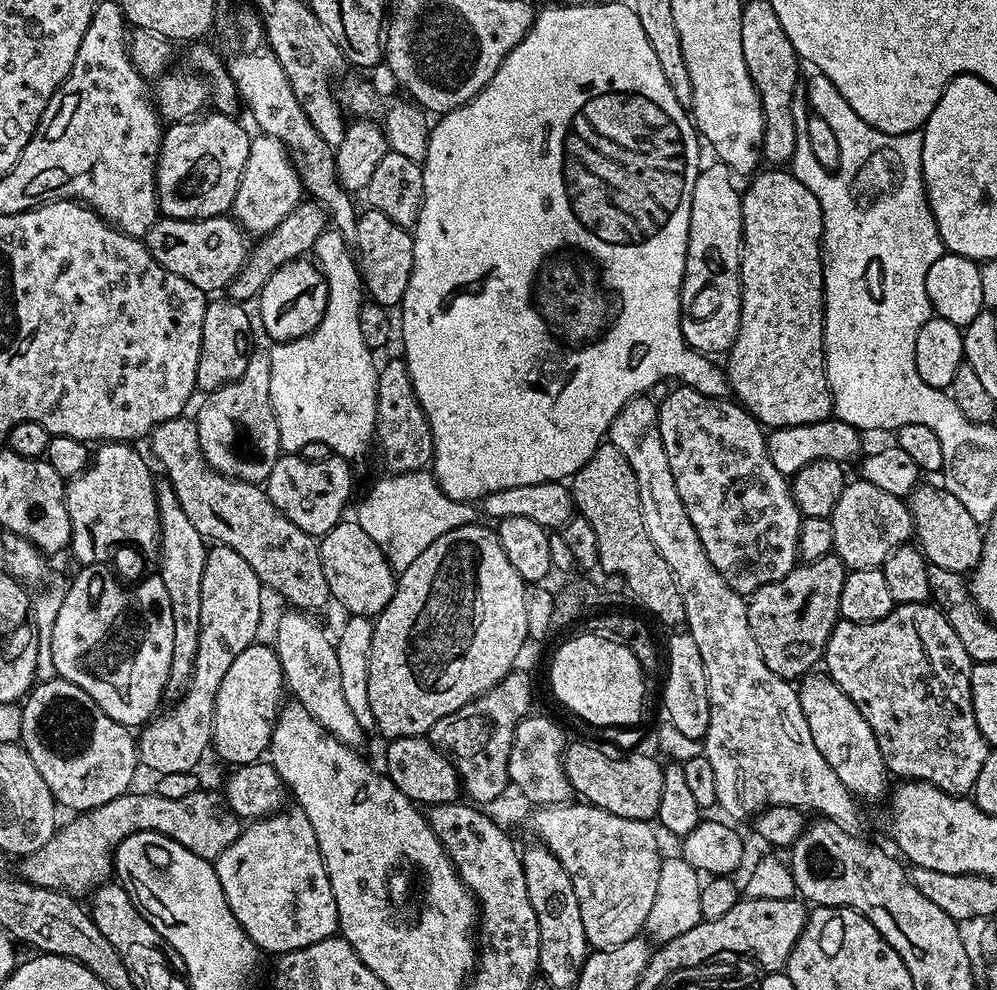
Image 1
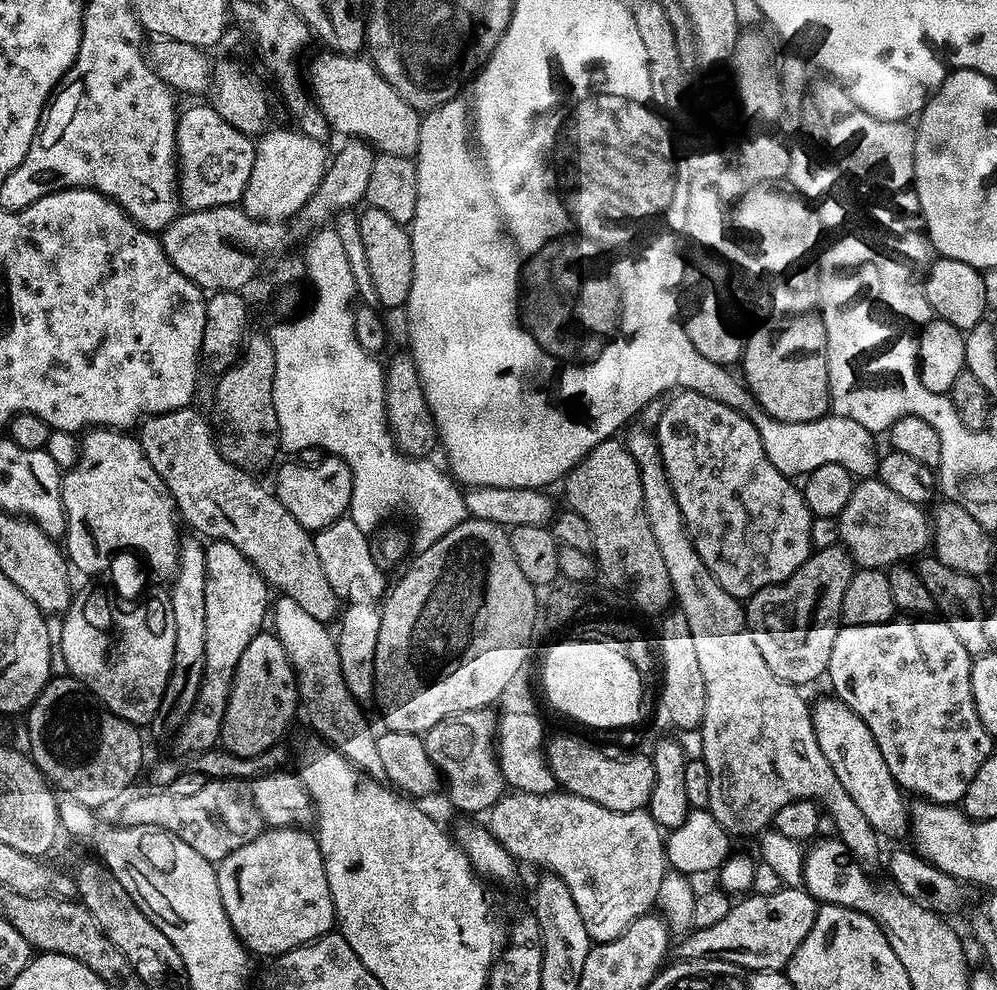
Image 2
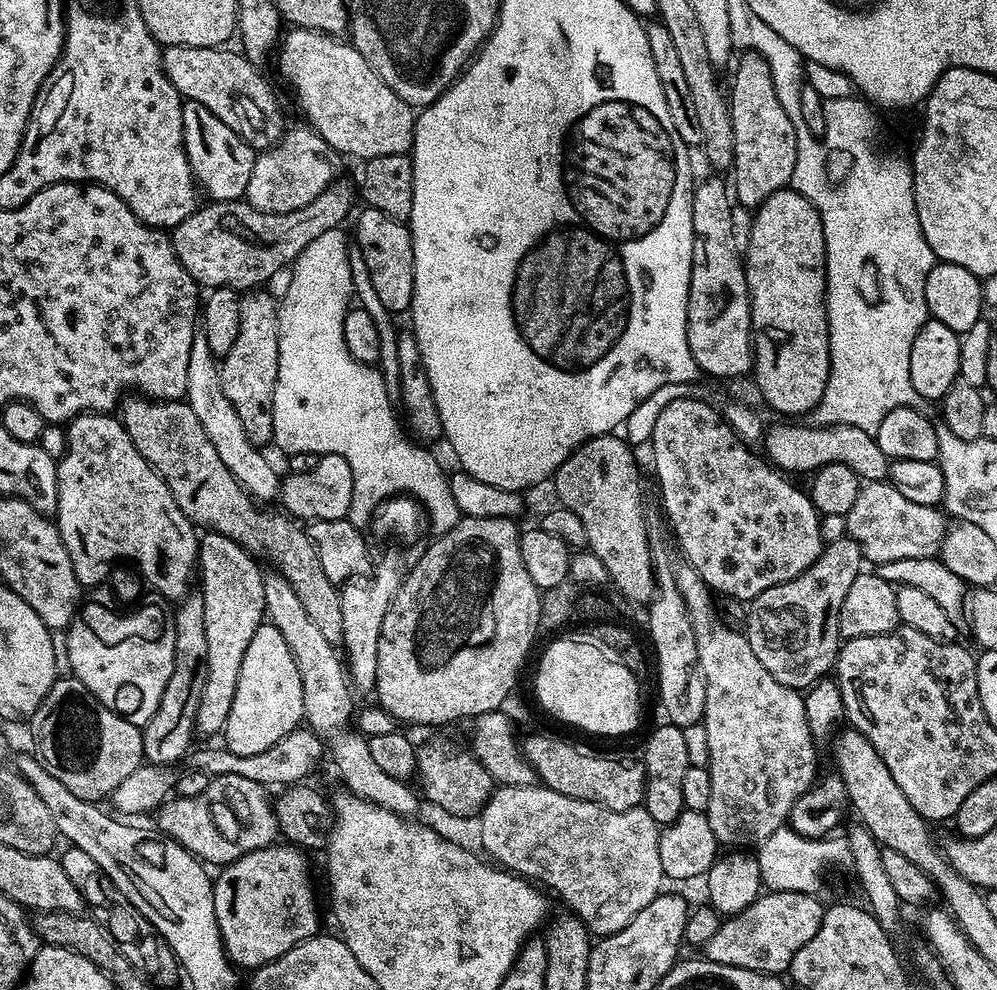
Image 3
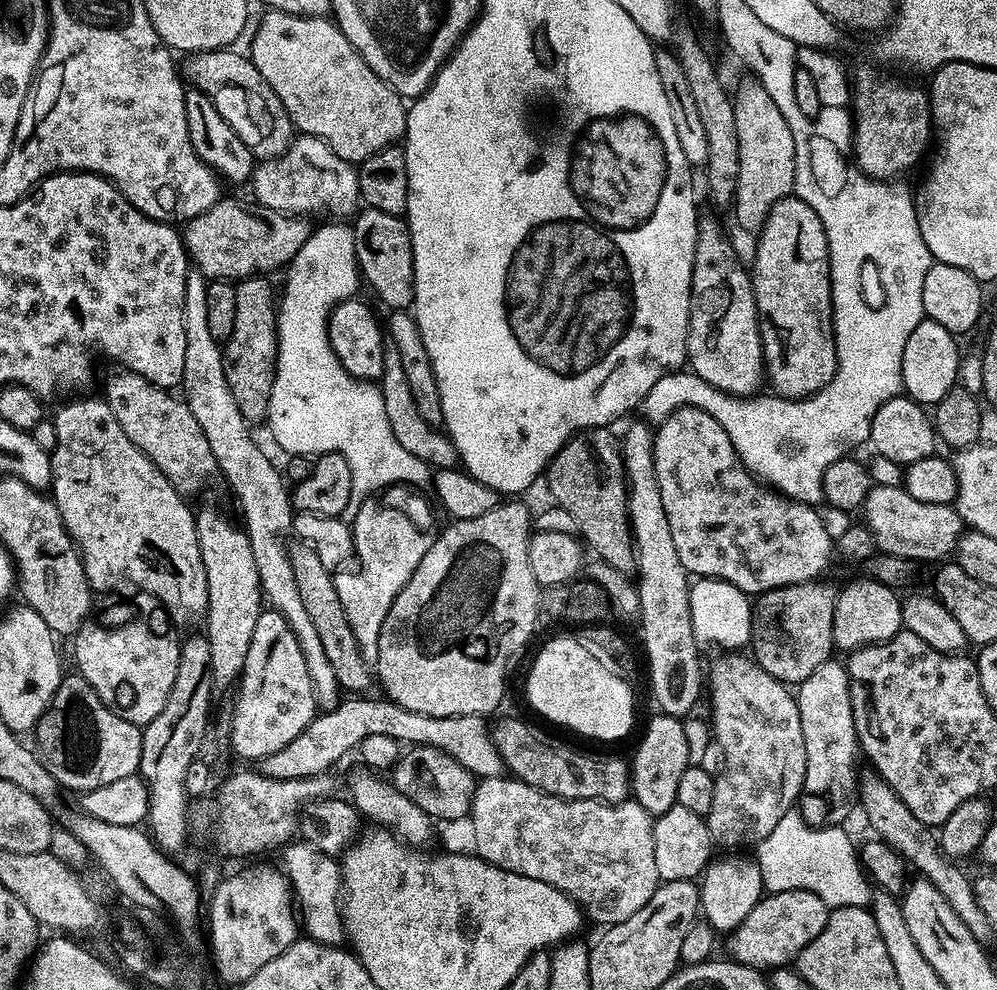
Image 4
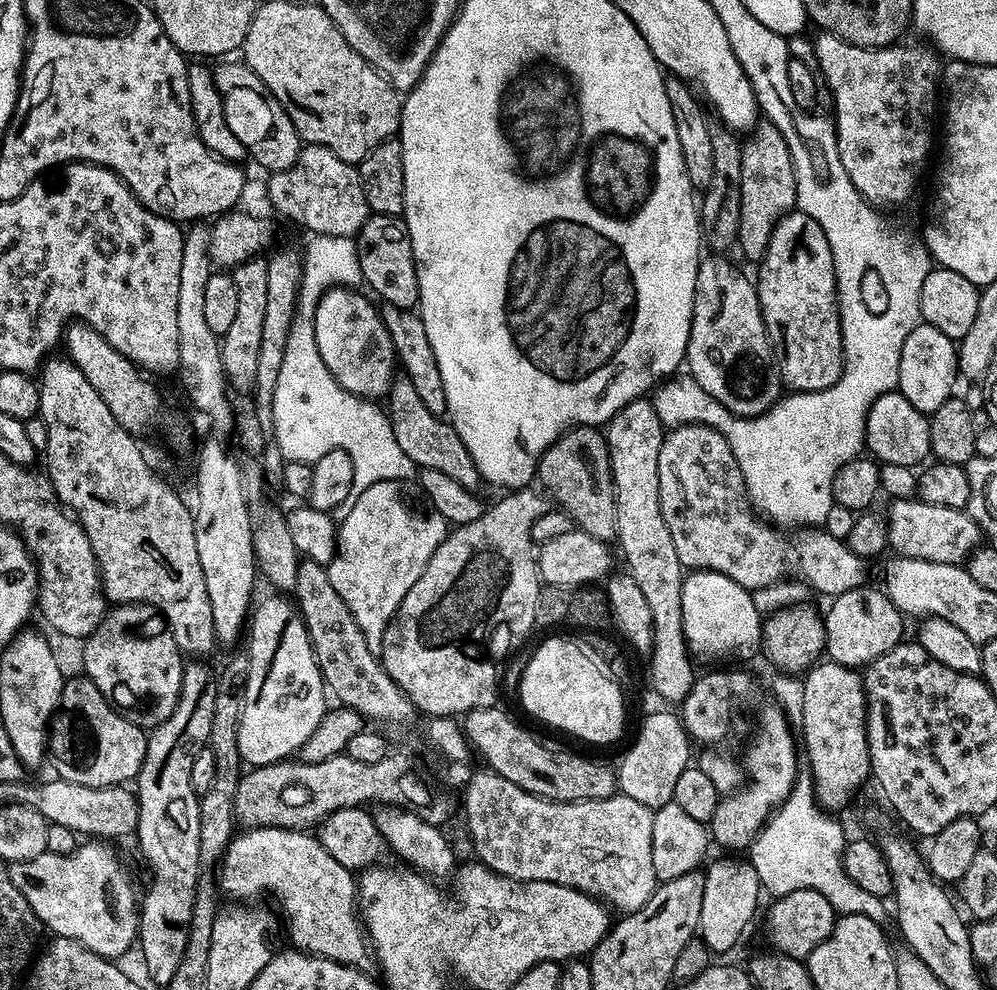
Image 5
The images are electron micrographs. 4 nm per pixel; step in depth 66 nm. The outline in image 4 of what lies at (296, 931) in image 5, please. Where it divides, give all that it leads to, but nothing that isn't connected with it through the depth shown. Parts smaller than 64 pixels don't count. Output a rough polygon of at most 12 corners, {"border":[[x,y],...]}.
{"border":[[303,842],[283,849],[307,939],[343,945],[342,868]]}

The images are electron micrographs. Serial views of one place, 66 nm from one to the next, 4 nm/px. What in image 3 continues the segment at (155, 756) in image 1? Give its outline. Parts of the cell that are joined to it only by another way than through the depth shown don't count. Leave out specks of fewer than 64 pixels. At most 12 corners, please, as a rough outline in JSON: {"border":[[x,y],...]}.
{"border":[[198,540],[206,686],[196,732],[219,737],[265,623],[264,572],[237,540]]}

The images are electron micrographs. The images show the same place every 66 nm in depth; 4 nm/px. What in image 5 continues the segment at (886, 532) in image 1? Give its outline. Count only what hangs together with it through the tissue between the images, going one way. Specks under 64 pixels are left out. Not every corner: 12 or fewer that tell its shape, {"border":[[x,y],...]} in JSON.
{"border":[[893,499],[893,553],[963,565],[981,543],[967,511]]}

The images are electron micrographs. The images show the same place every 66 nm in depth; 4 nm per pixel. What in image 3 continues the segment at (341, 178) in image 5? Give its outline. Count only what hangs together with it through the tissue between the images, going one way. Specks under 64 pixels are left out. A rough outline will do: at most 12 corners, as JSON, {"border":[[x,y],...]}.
{"border":[[289,127],[257,155],[244,196],[293,212],[337,183],[341,157]]}

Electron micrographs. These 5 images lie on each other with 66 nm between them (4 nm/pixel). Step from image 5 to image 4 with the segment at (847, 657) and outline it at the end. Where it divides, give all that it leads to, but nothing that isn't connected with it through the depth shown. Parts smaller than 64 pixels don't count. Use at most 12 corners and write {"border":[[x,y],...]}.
{"border":[[871,578],[836,593],[834,645],[851,654],[904,627],[899,591]]}

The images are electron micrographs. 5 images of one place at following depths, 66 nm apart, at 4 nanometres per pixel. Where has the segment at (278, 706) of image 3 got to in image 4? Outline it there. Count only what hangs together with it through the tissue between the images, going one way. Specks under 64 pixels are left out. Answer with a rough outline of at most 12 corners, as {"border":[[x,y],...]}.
{"border":[[261,611],[232,748],[265,760],[318,715],[294,630]]}

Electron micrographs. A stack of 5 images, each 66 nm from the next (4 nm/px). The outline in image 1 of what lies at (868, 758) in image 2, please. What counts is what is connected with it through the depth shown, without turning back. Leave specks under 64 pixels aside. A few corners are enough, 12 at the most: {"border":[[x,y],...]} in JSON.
{"border":[[820,670],[798,691],[810,738],[861,801],[890,788],[878,738]]}

